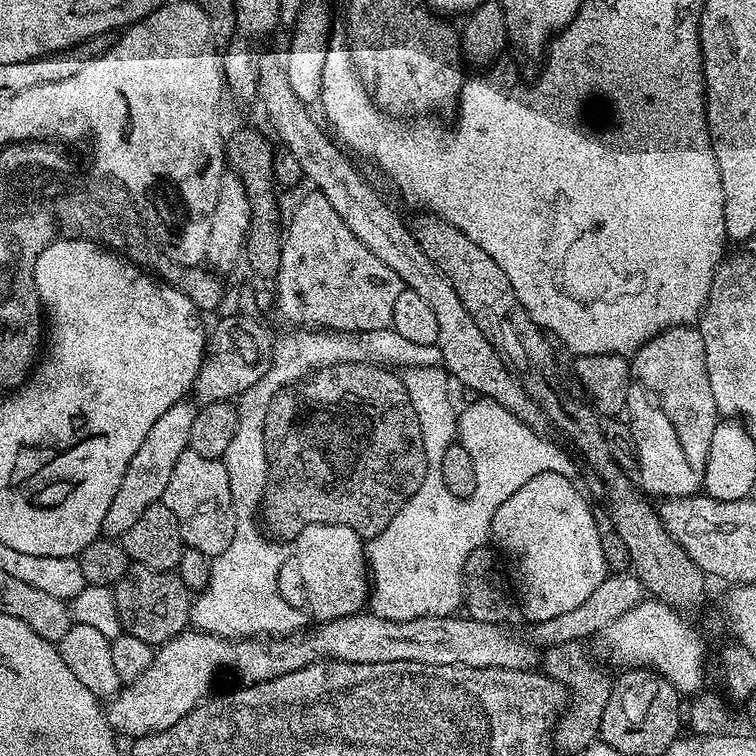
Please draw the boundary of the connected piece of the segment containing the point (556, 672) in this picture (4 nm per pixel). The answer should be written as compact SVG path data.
M579 640L565 644L553 644L542 656L542 671L544 675L562 682L568 689L570 703L566 708L568 724L572 728L555 727L550 736L550 743L557 753L572 752L578 754L586 746L597 743L602 710L606 710L606 702L610 702L613 673L608 673L590 653L584 649L585 645Z

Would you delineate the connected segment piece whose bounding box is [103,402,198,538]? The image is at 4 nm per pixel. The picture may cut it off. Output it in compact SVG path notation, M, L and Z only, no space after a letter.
M181 402L170 406L166 414L154 422L150 434L146 434L146 442L138 446L138 454L130 458L126 466L126 478L122 478L122 486L118 486L118 494L114 494L114 502L110 502L110 510L106 510L106 522L103 535L108 538L122 538L138 517L146 510L146 506L161 503L164 499L166 482L170 482L170 474L174 471L174 462L189 451L190 426L194 426L194 418L198 411L192 402Z

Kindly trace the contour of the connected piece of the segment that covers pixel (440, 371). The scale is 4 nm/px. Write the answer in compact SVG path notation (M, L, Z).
M410 367L401 375L403 385L410 396L411 406L418 417L418 426L422 429L422 444L425 447L427 470L426 482L437 480L443 483L442 459L446 448L455 443L459 433L459 409L456 408L454 396L463 393L463 386L458 377L446 367Z

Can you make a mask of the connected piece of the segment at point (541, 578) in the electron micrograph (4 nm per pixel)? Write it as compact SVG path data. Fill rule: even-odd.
M555 470L530 478L526 486L518 486L498 506L492 519L491 539L506 560L508 555L516 571L518 612L528 622L555 618L557 614L566 614L566 610L574 610L604 581L606 567L592 504L584 501L583 494Z

